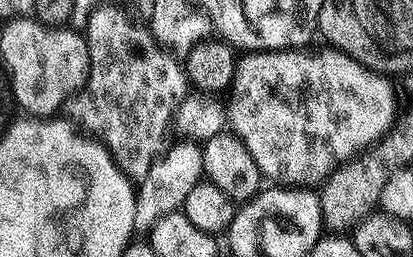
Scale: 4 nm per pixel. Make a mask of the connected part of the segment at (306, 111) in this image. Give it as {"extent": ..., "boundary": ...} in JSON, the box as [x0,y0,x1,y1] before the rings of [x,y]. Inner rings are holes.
{"extent":[226,46,395,188],"boundary":[[[330,46],[324,47],[320,56],[310,56],[307,50],[284,50],[282,52],[247,52],[240,55],[235,62],[235,76],[231,80],[229,95],[226,97],[227,123],[230,131],[234,132],[241,142],[245,142],[245,150],[253,154],[253,162],[257,162],[259,173],[268,181],[279,186],[294,186],[305,188],[322,185],[323,181],[331,175],[340,164],[356,157],[360,152],[372,147],[376,142],[382,141],[388,135],[387,127],[395,120],[395,92],[386,75],[371,71],[370,68],[360,64],[358,60],[351,59],[344,52]]]}

